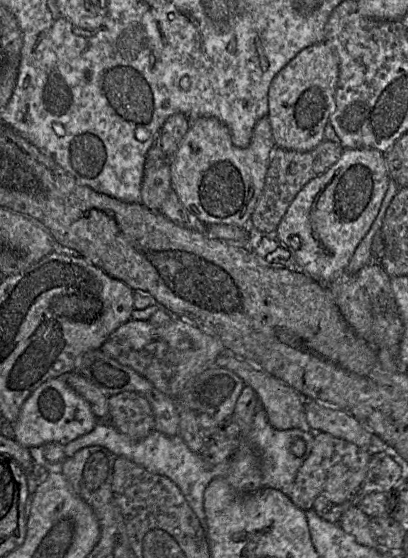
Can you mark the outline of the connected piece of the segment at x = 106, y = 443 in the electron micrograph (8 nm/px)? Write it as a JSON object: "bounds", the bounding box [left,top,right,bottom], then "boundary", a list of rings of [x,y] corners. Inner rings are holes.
{"bounds":[64,423,229,527],"boundary":[[[98,423],[89,433],[64,446],[65,458],[72,457],[78,450],[88,446],[102,446],[116,457],[125,457],[151,473],[171,479],[181,490],[203,527],[205,524],[204,491],[211,480],[225,477],[229,468],[229,458],[215,466],[209,465],[199,453],[188,448],[179,434],[168,436],[157,430],[152,430],[143,439],[134,440],[119,432],[112,424]]]}

